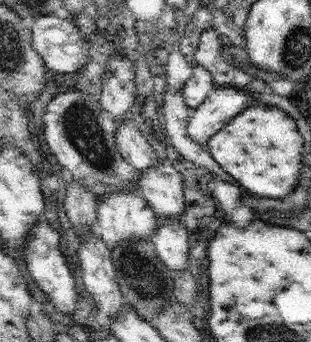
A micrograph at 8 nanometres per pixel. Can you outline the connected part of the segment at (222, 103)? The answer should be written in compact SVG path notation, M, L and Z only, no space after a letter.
M218 86L191 119L191 136L200 145L208 148L213 135L227 127L235 119L235 115L240 115L241 111L255 103L252 93L245 88Z

